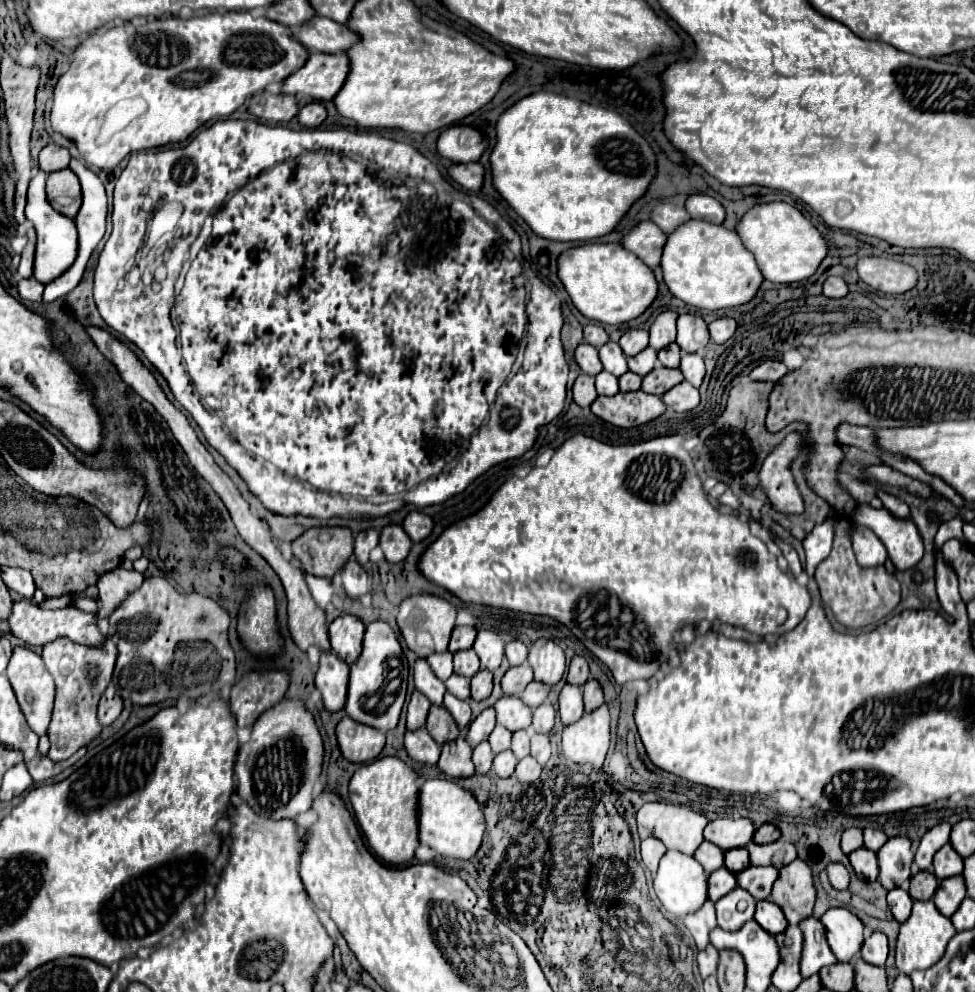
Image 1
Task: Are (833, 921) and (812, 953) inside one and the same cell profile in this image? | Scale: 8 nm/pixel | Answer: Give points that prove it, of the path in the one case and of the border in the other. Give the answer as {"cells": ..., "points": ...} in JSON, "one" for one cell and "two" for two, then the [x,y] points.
{"cells":"two","points":[[820,919],[825,927],[829,946],[837,957],[838,962]]}

